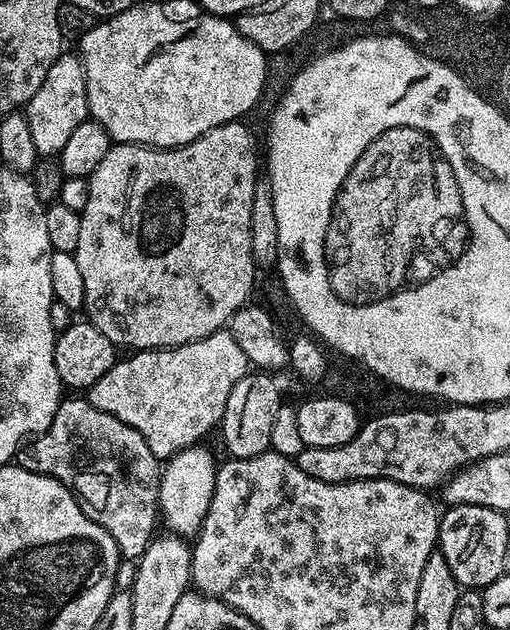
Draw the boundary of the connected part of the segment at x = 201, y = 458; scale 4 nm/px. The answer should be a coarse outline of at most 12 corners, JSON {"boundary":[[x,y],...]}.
{"boundary":[[200,444],[164,462],[159,517],[186,539],[201,530],[218,462]]}

